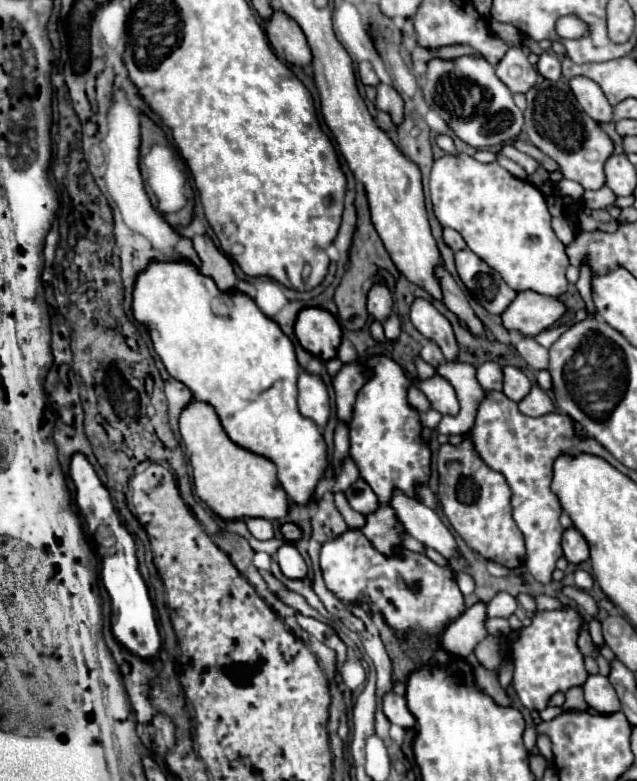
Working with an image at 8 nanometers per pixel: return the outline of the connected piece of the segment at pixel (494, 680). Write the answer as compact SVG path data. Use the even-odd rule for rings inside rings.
M478 666L478 668L474 670L474 674L476 674L476 684L478 684L488 696L492 696L496 704L500 704L500 706L510 706L510 704L512 704L510 696L504 692L504 688L502 688L500 682L498 682L498 672L496 672L496 670L486 670L484 666Z

